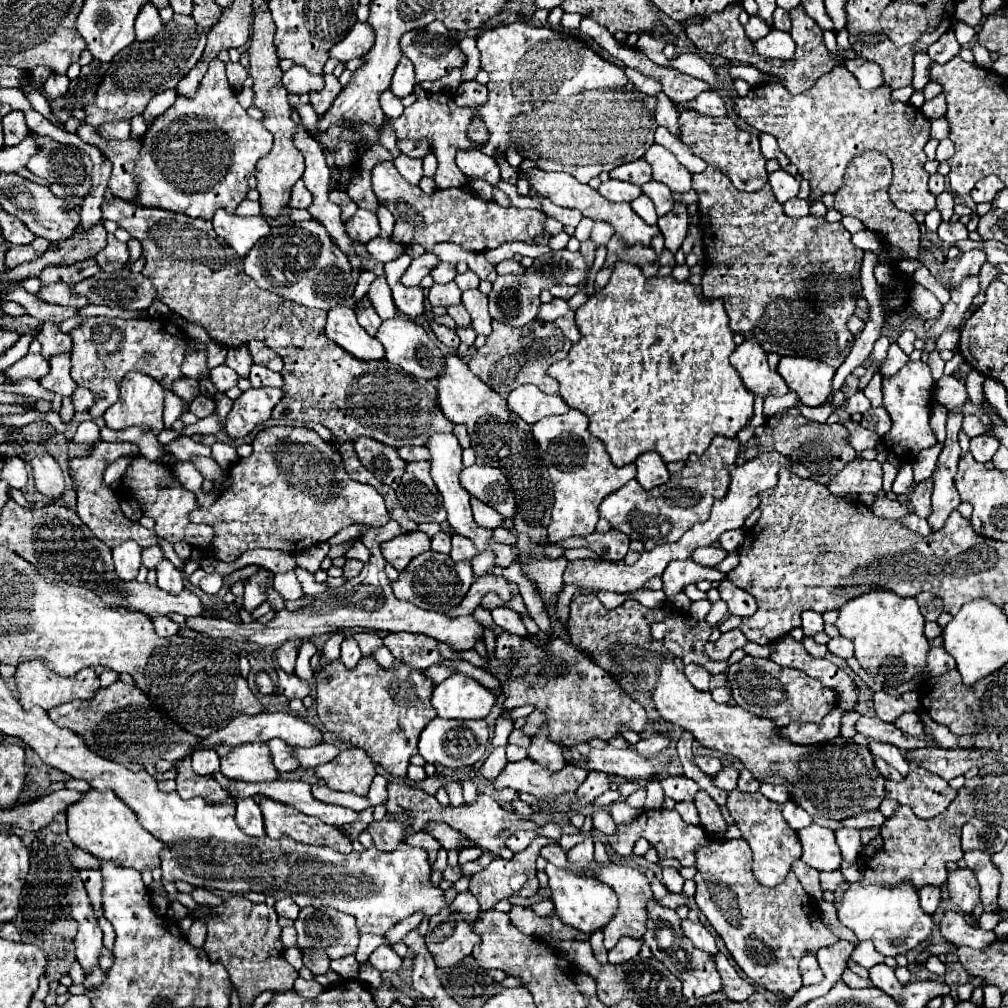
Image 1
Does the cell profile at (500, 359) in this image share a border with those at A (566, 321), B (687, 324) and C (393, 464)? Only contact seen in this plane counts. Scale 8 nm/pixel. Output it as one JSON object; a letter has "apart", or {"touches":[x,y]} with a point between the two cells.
{"A":{"touches":[560,330]},"B":{"touches":[554,377]},"C":"apart"}

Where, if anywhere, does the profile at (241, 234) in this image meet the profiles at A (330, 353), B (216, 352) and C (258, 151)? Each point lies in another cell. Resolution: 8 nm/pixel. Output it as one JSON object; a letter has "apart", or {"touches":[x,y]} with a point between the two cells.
{"A":{"touches":[225,241]},"B":"apart","C":{"touches":[224,211]}}

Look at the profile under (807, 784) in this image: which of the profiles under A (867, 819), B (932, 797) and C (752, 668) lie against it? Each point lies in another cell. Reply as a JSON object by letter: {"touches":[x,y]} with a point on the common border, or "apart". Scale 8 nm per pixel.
{"A":{"touches":[859,813]},"B":{"touches":[884,788]},"C":{"touches":[758,715]}}

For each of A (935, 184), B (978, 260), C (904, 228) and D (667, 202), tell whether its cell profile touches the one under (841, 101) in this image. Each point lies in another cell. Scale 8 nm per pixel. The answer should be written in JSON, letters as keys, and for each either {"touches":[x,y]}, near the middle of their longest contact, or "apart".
{"A":{"touches":[928,187]},"B":"apart","C":{"touches":[890,182]},"D":"apart"}

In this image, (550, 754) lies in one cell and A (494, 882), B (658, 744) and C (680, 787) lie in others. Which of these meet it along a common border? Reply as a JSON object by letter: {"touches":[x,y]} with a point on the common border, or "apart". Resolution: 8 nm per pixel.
{"A":"apart","B":"apart","C":"apart"}

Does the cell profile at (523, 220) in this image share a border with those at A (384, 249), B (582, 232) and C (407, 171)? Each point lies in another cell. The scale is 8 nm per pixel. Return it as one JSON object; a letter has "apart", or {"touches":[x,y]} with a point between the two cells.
{"A":{"touches":[397,241]},"B":"apart","C":{"touches":[401,175]}}

